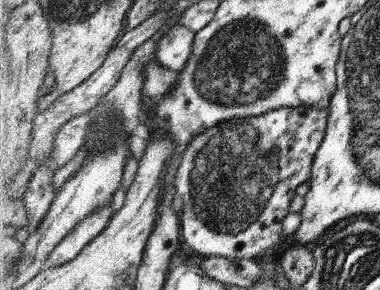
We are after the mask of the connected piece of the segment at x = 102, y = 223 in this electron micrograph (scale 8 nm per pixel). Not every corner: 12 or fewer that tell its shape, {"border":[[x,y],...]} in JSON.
{"border":[[112,205],[92,213],[54,250],[45,268],[74,261],[114,217]]}

